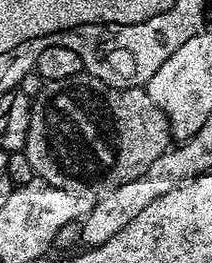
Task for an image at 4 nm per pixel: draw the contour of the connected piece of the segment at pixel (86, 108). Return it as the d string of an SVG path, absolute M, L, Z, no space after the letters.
M86 73L44 82L31 101L29 133L23 146L34 178L66 191L110 189L127 179L141 177L172 142L173 132L167 118L147 96L142 86L110 87Z

